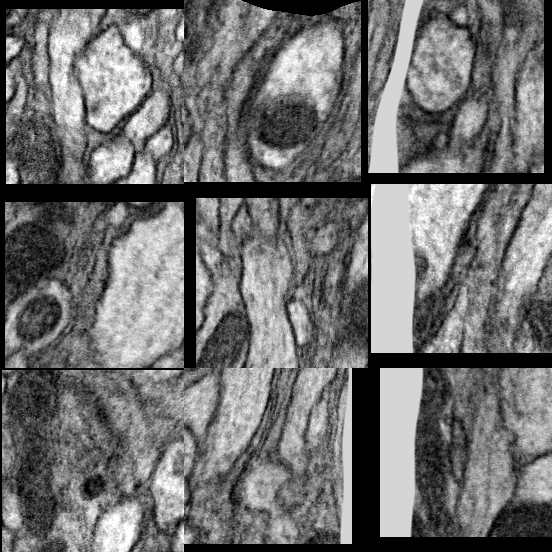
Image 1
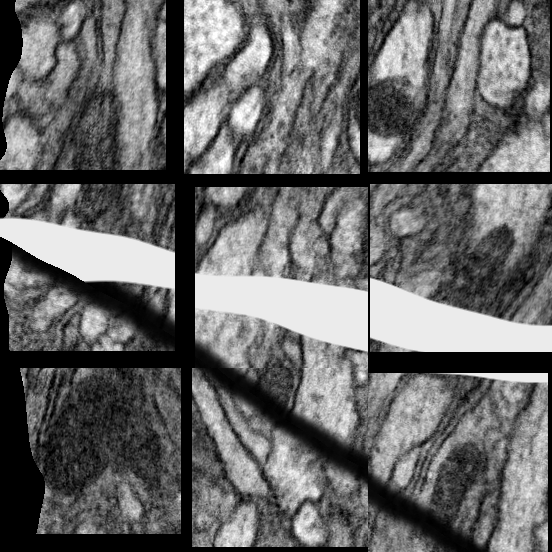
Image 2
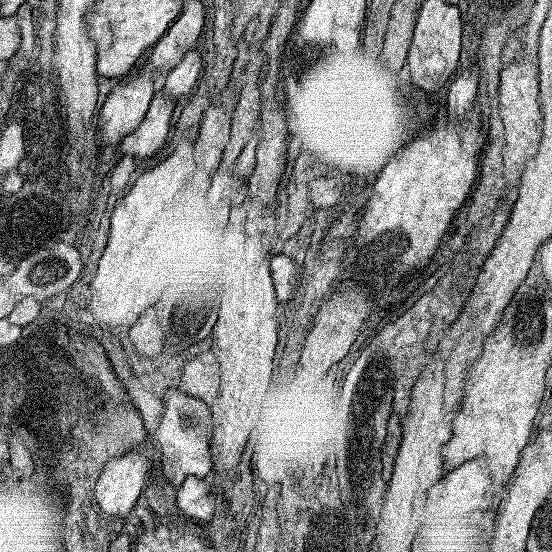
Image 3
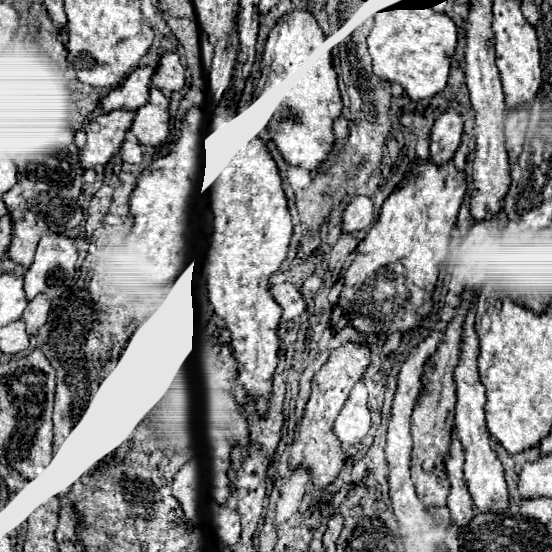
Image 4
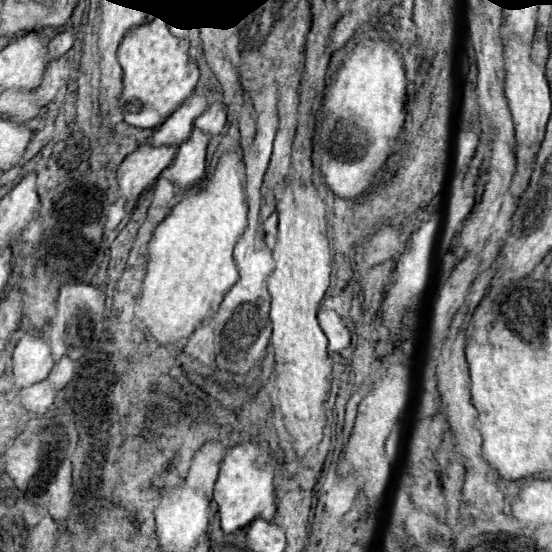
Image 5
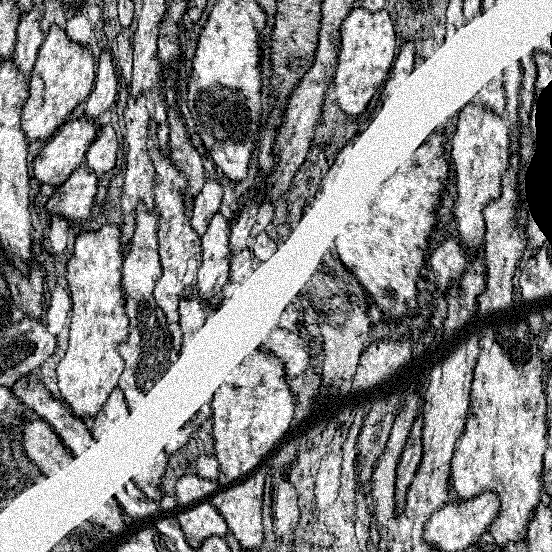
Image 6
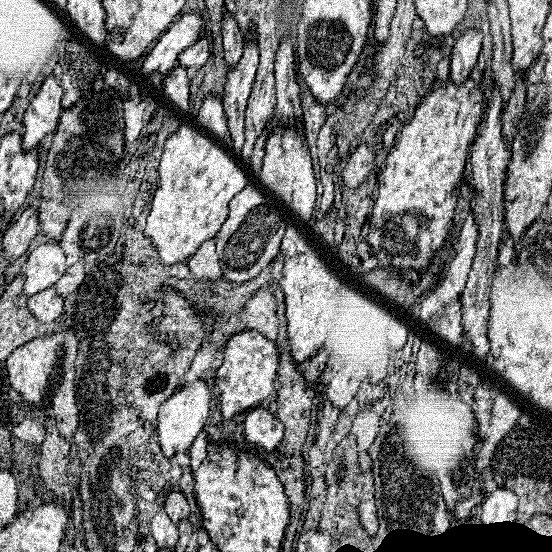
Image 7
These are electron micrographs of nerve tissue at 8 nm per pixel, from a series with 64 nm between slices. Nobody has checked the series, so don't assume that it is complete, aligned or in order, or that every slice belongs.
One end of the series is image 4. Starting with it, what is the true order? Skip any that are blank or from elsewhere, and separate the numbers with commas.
4, 5, 7, 1, 3, 2, 6

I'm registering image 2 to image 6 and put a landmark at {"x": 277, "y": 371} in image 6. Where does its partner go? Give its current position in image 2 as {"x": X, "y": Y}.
{"x": 344, "y": 382}

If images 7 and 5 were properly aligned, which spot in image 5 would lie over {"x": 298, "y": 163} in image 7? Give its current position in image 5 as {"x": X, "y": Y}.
{"x": 309, "y": 242}

